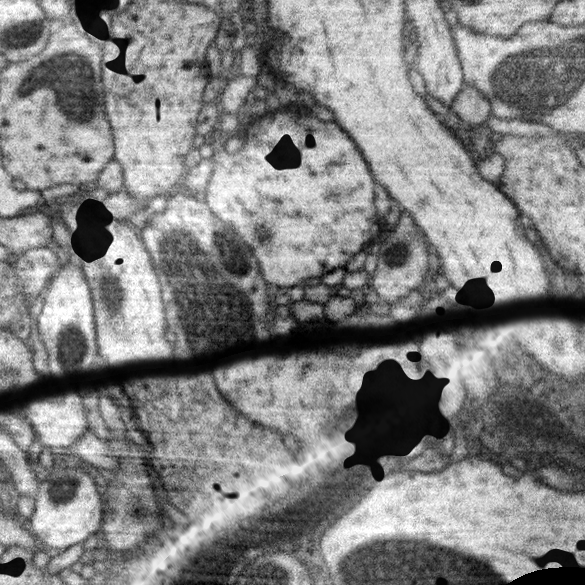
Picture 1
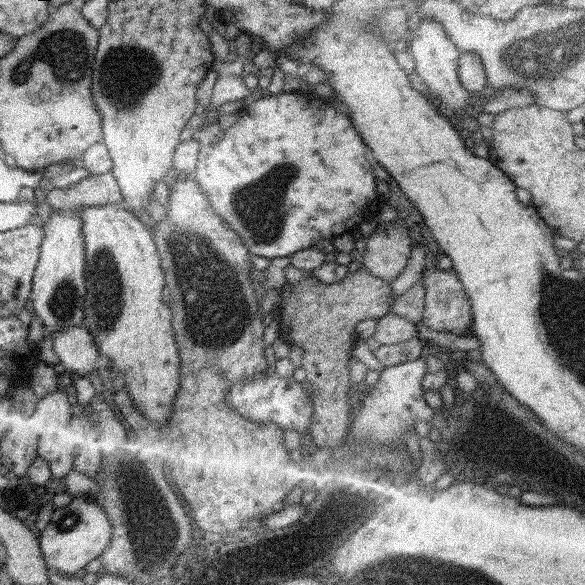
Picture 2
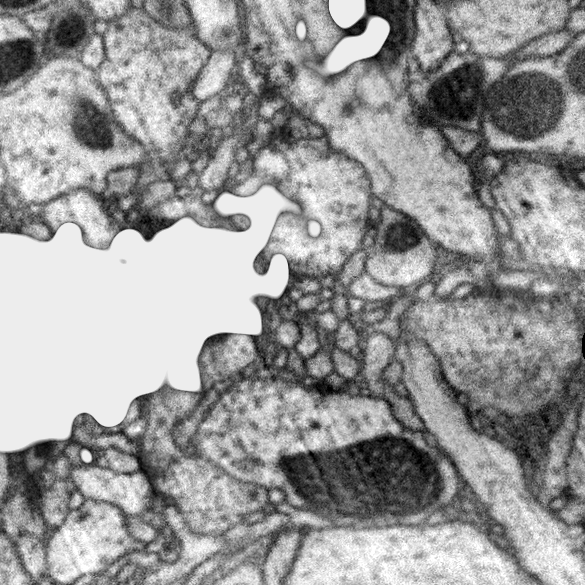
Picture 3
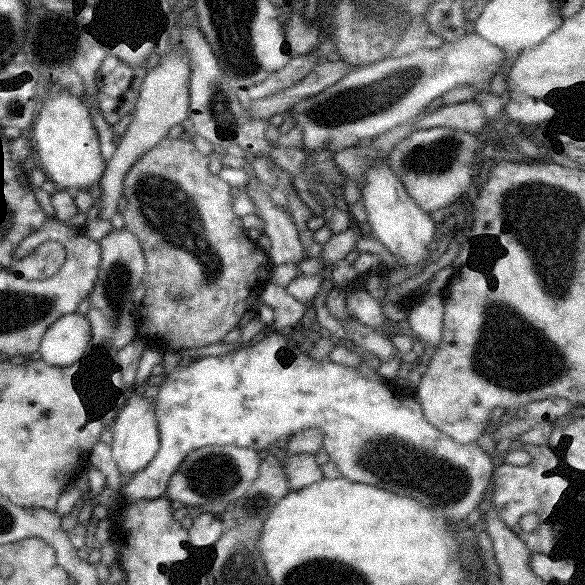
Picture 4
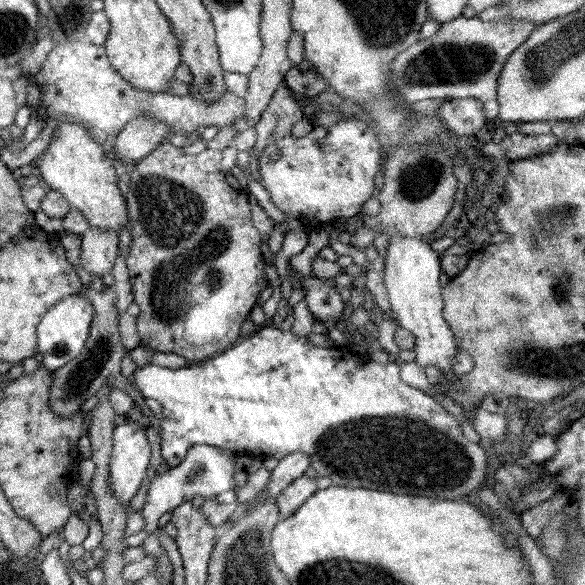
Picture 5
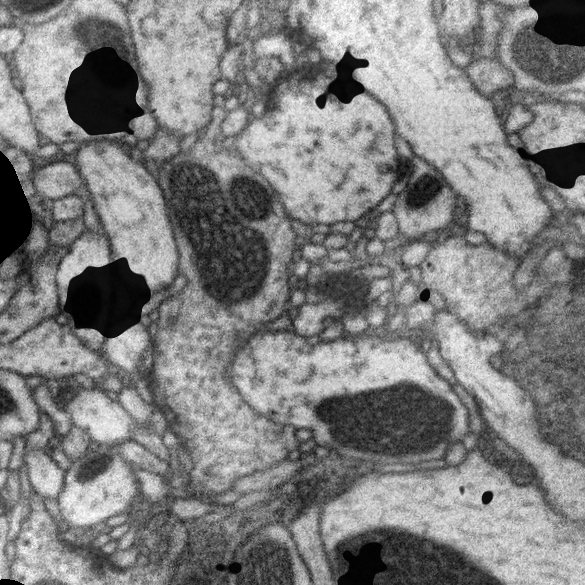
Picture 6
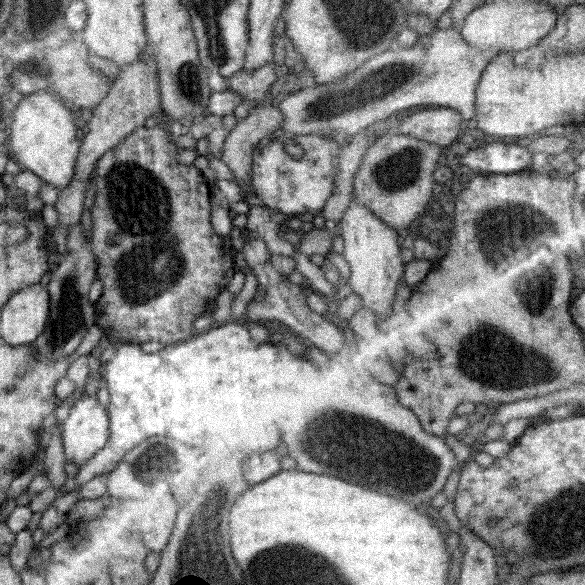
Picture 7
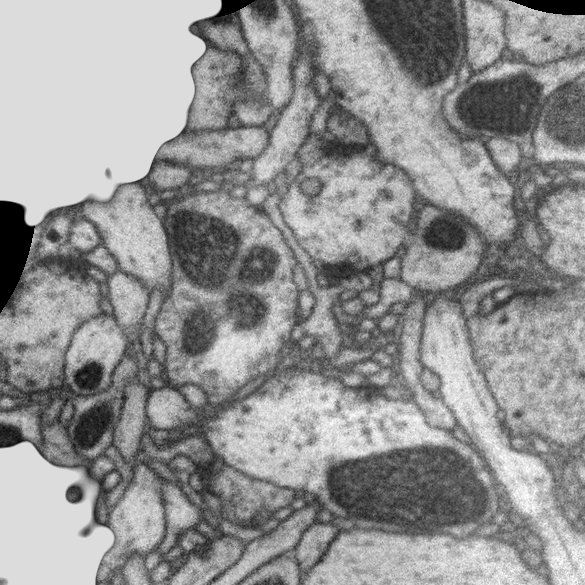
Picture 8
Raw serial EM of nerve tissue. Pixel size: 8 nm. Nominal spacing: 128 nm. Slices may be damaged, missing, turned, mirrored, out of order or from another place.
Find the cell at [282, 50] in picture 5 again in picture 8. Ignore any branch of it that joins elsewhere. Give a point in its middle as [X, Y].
[292, 129]

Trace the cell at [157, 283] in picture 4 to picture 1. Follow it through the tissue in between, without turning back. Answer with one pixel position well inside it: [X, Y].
[215, 303]

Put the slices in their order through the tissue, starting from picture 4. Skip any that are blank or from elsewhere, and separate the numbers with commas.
4, 7, 5, 8, 3, 6, 1, 2

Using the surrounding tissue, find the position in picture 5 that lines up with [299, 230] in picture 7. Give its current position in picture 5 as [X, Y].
[333, 231]

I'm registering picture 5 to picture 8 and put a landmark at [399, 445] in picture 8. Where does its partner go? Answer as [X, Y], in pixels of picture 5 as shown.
[373, 404]

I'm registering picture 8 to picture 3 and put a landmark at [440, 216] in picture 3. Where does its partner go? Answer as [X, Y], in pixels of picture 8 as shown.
[483, 224]

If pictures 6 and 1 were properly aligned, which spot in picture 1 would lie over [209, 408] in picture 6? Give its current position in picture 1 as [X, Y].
[187, 414]

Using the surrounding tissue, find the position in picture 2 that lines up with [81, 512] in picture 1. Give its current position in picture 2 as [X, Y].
[95, 529]

